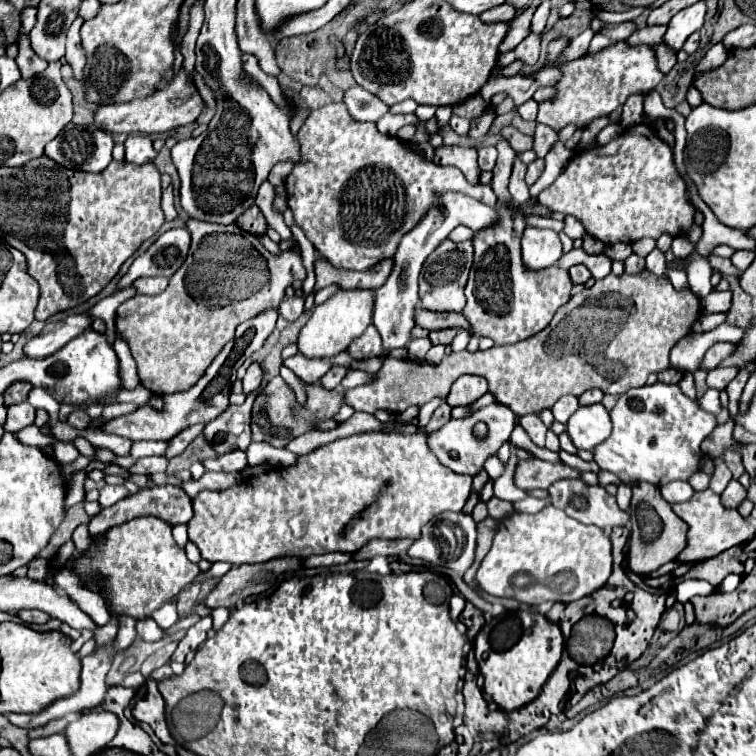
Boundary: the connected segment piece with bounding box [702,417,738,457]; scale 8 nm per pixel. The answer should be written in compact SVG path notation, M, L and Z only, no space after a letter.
M733 417L722 425L718 425L704 441L702 441L702 453L706 457L720 457L724 453L724 449L730 445L730 447L738 447L734 441L732 441L732 433L735 426Z

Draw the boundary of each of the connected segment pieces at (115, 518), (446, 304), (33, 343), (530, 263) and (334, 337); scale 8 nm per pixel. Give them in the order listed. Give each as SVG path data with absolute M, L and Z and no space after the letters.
M150 485L150 487L144 487L138 493L128 495L126 499L118 501L114 507L102 509L96 517L92 517L92 521L88 523L90 537L96 541L98 535L104 535L108 529L112 529L116 525L122 525L130 519L142 517L142 515L154 515L154 517L158 517L158 519L162 519L162 521L166 521L168 525L174 527L174 525L180 525L180 523L188 523L192 519L192 501L178 485L160 485L160 487Z
M446 239L444 243L438 245L438 249L426 259L422 273L420 273L420 301L422 307L428 311L456 311L460 313L464 309L464 287L468 281L470 273L470 263L472 263L472 243L452 243Z
M88 313L68 315L66 319L46 323L42 333L26 343L24 353L26 353L26 357L34 357L34 359L50 357L52 353L62 349L68 341L72 341L74 337L84 333L90 327L90 323L92 323L92 317Z
M526 227L522 235L522 259L530 269L542 269L558 263L562 257L562 243L556 231Z
M340 289L322 305L316 305L312 317L300 329L298 335L298 351L306 357L332 357L360 337L366 327L372 323L372 307L374 307L374 293L368 289Z

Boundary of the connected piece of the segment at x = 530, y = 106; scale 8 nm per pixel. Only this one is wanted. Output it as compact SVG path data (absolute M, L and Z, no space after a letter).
M526 101L524 105L518 107L518 113L524 121L534 121L536 113L538 113L538 103L536 101Z

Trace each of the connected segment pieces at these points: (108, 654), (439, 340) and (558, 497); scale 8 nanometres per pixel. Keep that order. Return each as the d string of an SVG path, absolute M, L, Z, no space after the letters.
M106 643L102 647L96 645L94 653L90 653L88 657L82 657L82 683L80 683L80 689L78 693L74 693L72 697L66 697L66 699L60 699L58 703L52 703L50 707L46 707L44 711L40 713L34 713L34 715L24 715L24 713L8 713L8 721L14 723L16 727L22 727L22 729L34 729L34 727L42 727L46 725L48 721L52 719L60 719L68 713L80 713L80 711L86 711L86 709L94 709L102 703L102 699L106 697L106 673L110 671L112 667L112 661L114 661L114 655L116 655L116 649L114 649L114 643Z
M442 329L442 331L430 331L428 337L430 337L432 345L450 345L456 333L458 331L454 331L454 329Z
M562 479L548 487L550 503L568 517L584 523L606 527L624 527L628 513L620 511L616 497L608 495L600 485L586 485L582 479Z

